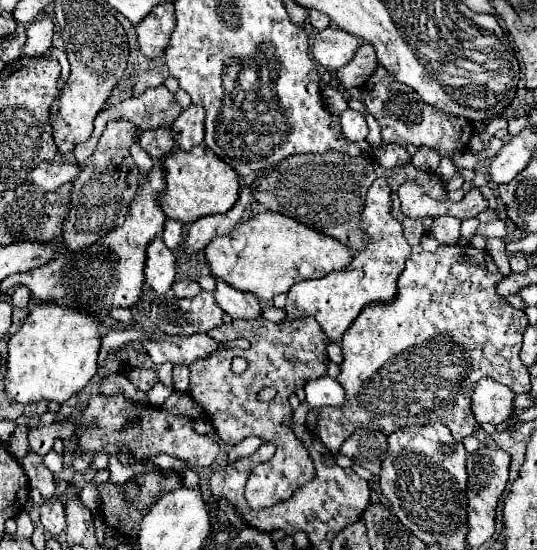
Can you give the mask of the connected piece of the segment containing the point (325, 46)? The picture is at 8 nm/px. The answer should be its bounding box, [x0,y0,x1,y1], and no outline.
[311,27,361,71]

